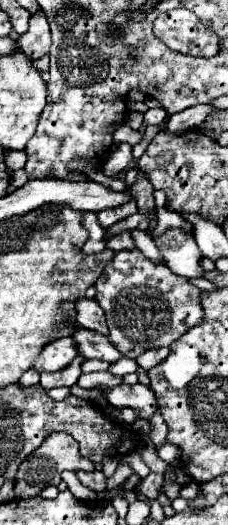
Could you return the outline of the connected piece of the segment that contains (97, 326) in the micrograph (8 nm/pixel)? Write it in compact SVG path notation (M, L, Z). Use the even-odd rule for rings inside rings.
M82 299L80 303L76 303L76 321L80 327L84 329L90 329L94 333L100 333L100 335L108 335L108 325L106 325L106 317L104 317L104 311L100 309L100 305L94 301L94 299Z

